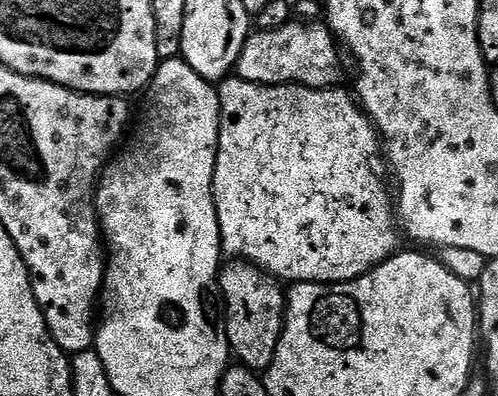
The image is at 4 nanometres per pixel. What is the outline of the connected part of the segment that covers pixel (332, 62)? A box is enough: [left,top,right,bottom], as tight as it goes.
[235,20,340,90]

